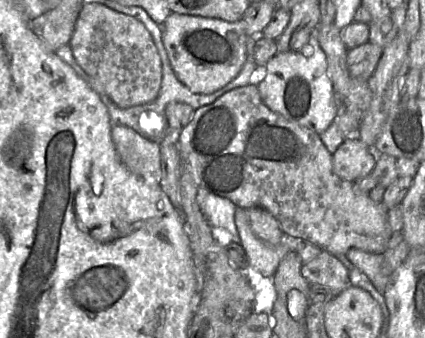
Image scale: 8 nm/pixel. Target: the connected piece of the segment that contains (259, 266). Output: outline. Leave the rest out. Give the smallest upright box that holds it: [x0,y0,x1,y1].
[234,207,296,277]

